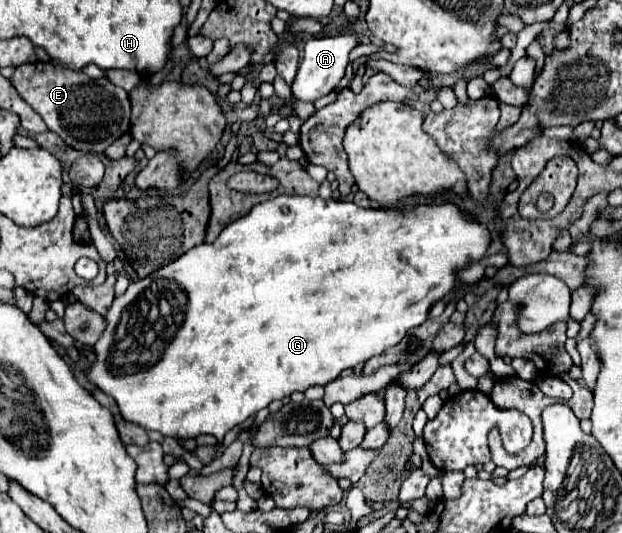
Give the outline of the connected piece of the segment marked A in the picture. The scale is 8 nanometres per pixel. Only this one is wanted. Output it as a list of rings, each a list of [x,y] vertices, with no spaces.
[[[342,34],[334,38],[312,38],[304,46],[304,58],[302,64],[296,72],[296,78],[292,82],[292,98],[296,102],[316,102],[318,98],[330,94],[340,80],[344,78],[346,64],[348,64],[348,54],[350,50],[358,44],[358,40],[352,34]]]

